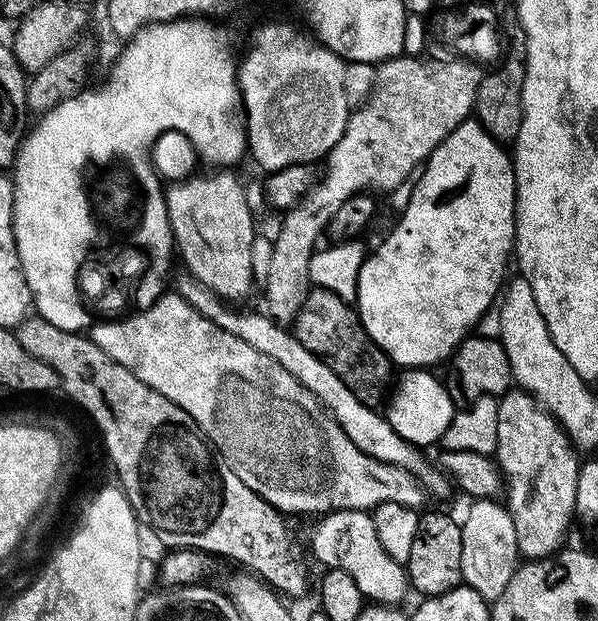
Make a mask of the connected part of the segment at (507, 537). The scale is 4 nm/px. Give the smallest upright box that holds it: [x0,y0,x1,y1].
[461,499,520,602]

